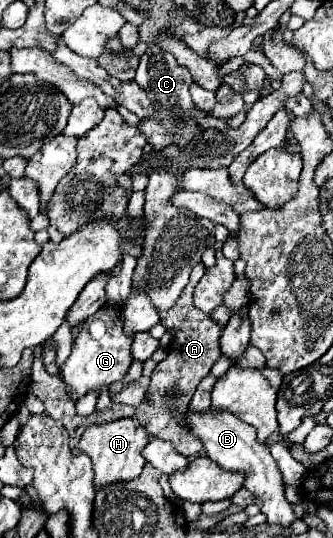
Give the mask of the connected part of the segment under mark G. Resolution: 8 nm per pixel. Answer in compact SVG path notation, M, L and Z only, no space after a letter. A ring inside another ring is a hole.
M102 308L82 324L80 336L72 344L72 354L62 366L62 380L70 390L70 398L76 402L76 412L80 416L90 415L95 411L96 403L102 388L110 388L126 376L130 360L130 340L122 332L122 312L114 308ZM96 390L96 391L90 391ZM82 396L84 396L82 398Z

